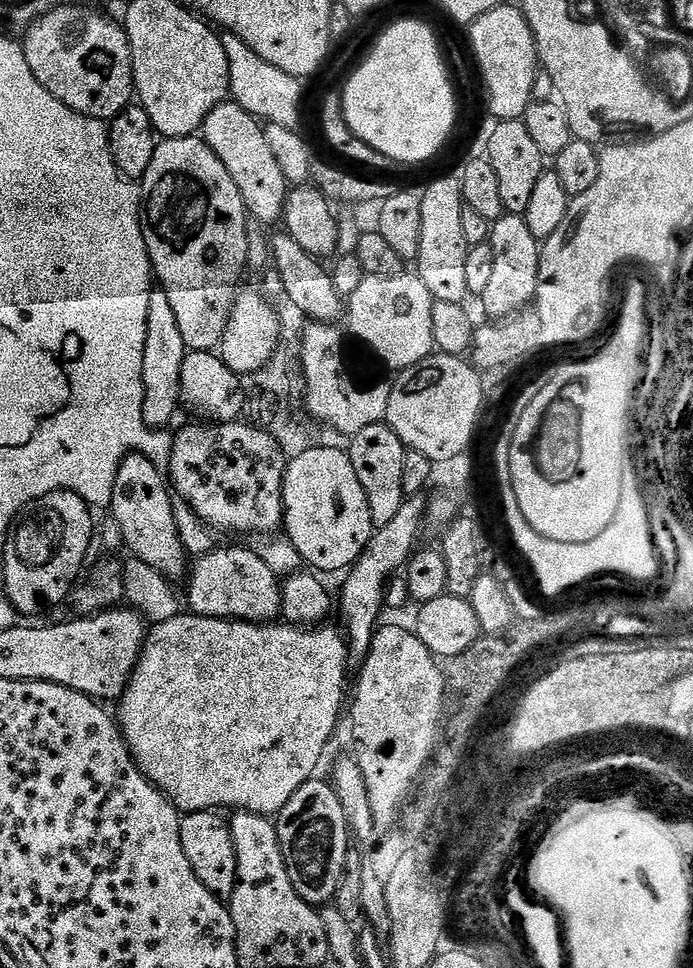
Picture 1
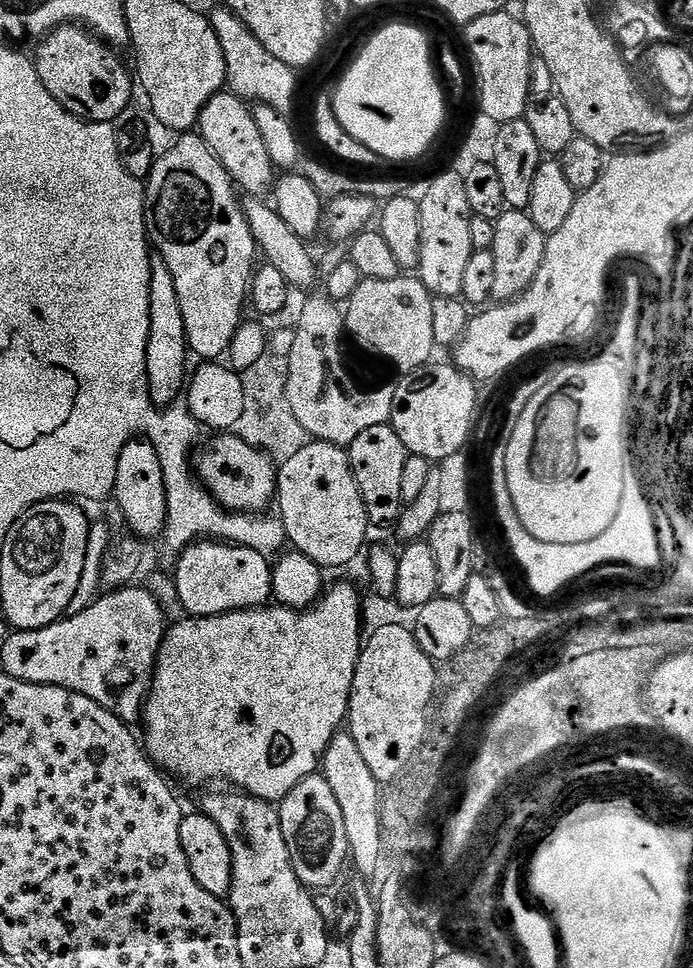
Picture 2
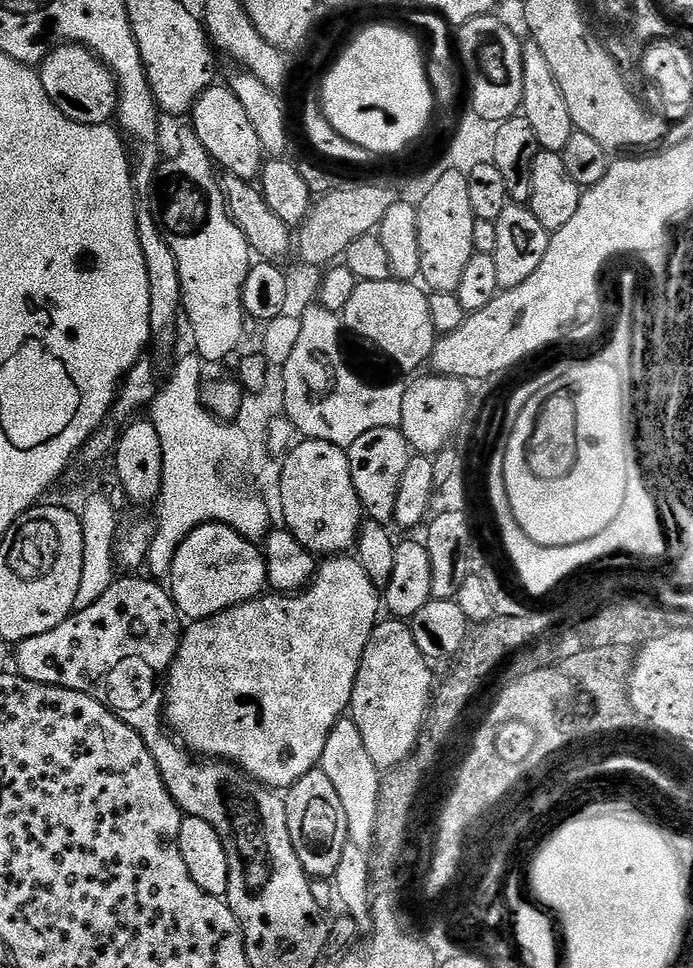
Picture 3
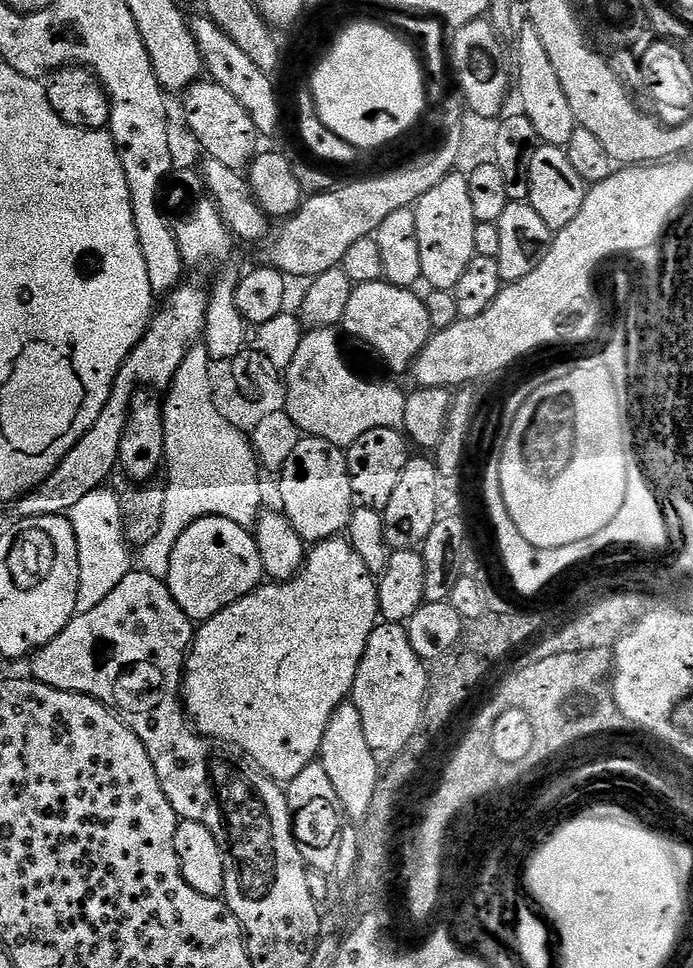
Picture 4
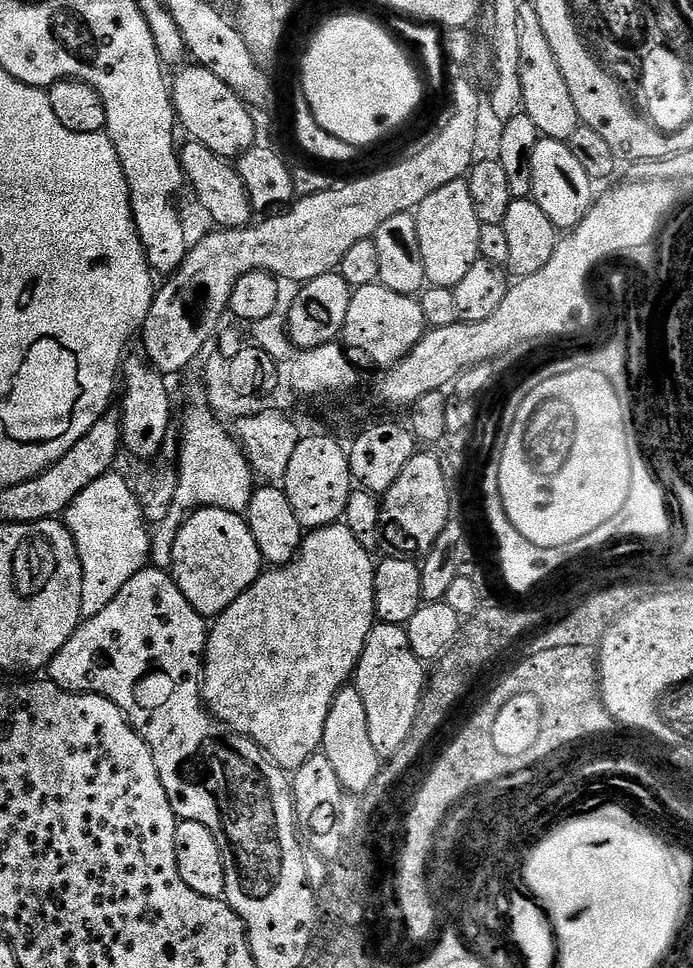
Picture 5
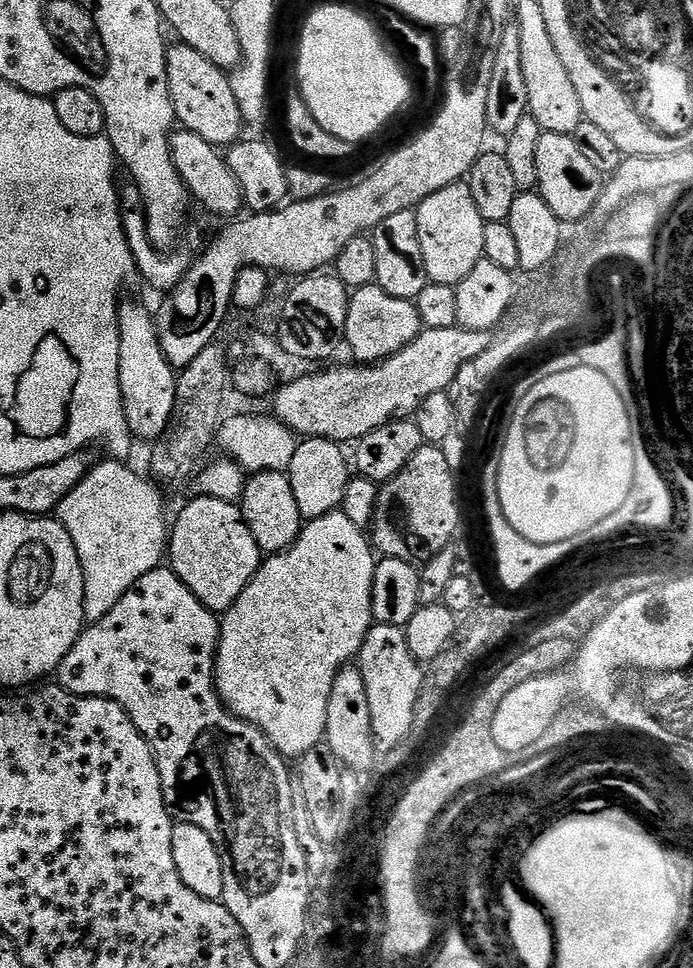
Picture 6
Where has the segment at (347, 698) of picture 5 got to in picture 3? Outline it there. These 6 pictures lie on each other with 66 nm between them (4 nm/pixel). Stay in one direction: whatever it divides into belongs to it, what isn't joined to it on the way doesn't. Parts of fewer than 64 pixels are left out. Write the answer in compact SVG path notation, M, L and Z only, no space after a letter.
M342 718L334 730L330 730L330 738L326 738L326 750L323 751L319 765L341 799L342 810L347 818L349 841L369 851L375 843L374 823L377 821L378 790L382 774L367 753L366 742L362 742L362 734L358 734L358 726L354 726L351 718Z

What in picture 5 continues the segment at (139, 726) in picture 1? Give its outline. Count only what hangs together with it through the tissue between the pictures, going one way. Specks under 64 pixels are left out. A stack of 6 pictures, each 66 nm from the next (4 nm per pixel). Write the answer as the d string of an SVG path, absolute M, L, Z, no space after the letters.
M343 522L328 525L327 528L317 528L309 531L304 537L303 545L291 564L273 567L272 572L265 571L248 589L241 594L221 616L211 621L208 629L208 645L204 651L204 674L202 677L202 695L204 707L220 721L231 728L233 732L249 736L254 743L273 760L276 765L285 770L295 770L321 751L324 743L324 727L326 714L330 714L330 706L334 698L353 679L358 662L362 658L362 650L366 646L366 638L373 624L377 623L376 603L374 602L374 578L376 564L372 560L373 553L350 534Z

